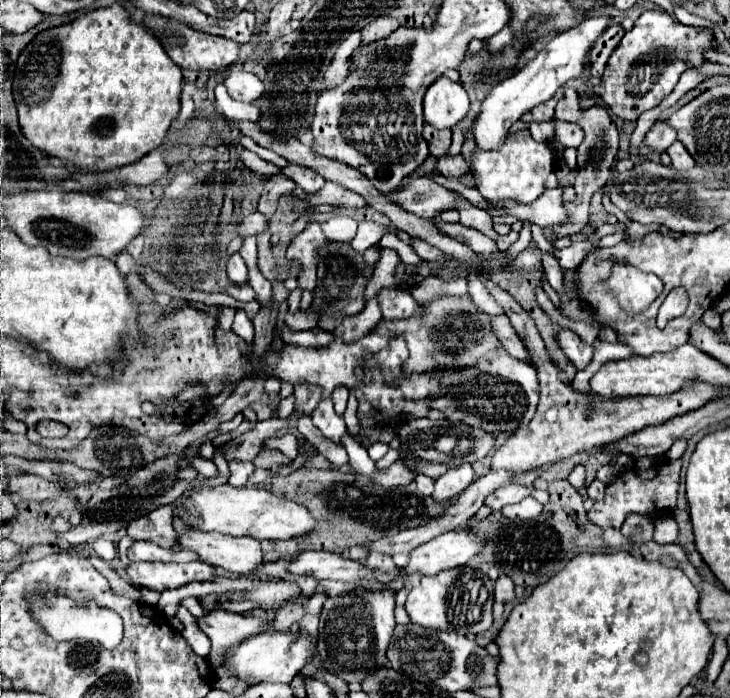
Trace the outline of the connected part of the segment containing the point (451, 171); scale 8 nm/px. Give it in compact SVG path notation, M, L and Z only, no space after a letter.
M444 154L438 158L438 172L444 174L444 176L454 176L454 178L460 178L464 176L466 172L470 172L468 168L468 162L458 154L458 156L452 156L452 154Z

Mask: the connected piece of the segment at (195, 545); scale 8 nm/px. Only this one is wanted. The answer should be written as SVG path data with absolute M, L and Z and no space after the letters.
M190 528L176 536L182 550L192 550L206 564L220 566L232 574L252 572L262 562L260 542L252 538L234 538L220 532L204 532Z

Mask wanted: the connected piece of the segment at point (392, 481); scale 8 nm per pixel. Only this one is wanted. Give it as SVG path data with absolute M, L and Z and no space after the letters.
M400 460L392 464L386 470L378 470L372 484L378 488L392 488L392 486L404 486L406 482L412 482L416 478L414 472L410 472Z

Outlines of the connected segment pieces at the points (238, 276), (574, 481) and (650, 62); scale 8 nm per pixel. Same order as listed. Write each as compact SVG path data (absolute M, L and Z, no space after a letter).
M232 254L230 262L228 262L228 276L234 284L246 284L248 272L246 272L246 264L240 254Z
M572 470L570 476L568 476L568 482L570 482L572 486L576 486L578 492L582 492L582 496L584 496L584 500L586 500L586 506L590 506L588 496L586 496L586 488L584 488L584 470Z
M662 8L646 10L612 52L604 72L604 84L596 86L594 92L606 106L610 106L612 114L622 120L636 120L642 112L658 106L674 90L684 70L700 68L706 62L704 52L714 50L712 40L712 28L686 26Z

